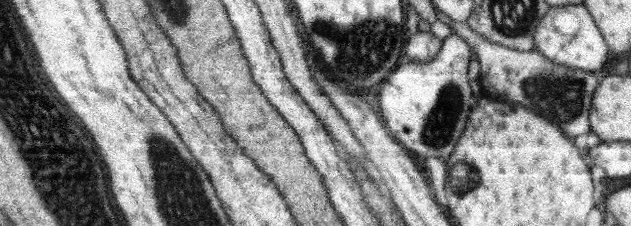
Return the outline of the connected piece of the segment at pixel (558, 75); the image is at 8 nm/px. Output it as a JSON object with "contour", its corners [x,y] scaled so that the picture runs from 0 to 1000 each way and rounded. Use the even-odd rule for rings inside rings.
{"contour":[[[718,97],[713,128],[715,146],[731,150],[753,230],[770,429],[830,465],[842,496],[878,540],[906,615],[938,575],[937,487],[951,376],[946,323],[886,292],[849,221],[826,230],[803,212],[756,146],[742,102]]]}

